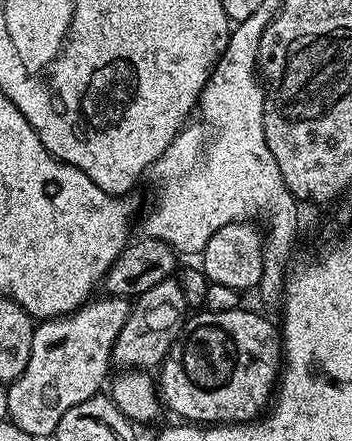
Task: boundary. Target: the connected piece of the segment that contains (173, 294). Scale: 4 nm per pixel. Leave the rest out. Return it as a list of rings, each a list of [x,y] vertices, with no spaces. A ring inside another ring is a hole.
[[[172,278],[165,282],[157,282],[153,290],[145,290],[134,301],[125,326],[121,326],[121,334],[117,334],[115,345],[111,351],[111,362],[119,370],[152,370],[162,365],[163,359],[169,354],[173,342],[183,332],[188,319],[189,309],[185,294],[178,279]]]

